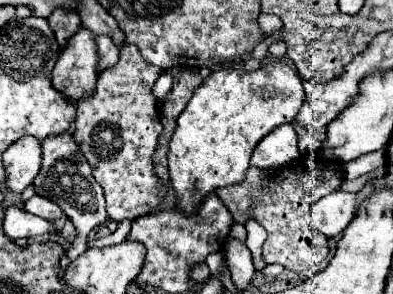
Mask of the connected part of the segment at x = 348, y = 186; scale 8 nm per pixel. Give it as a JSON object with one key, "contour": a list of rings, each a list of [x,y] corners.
{"contour":[[[370,175],[361,176],[354,181],[344,180],[341,186],[337,190],[345,192],[359,192],[364,185],[369,181]]]}

